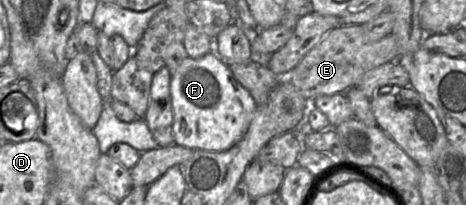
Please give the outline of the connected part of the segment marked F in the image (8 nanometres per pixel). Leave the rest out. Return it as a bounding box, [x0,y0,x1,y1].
[170,50,258,150]

